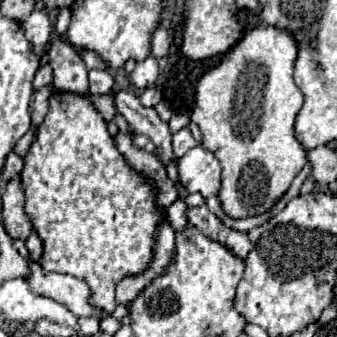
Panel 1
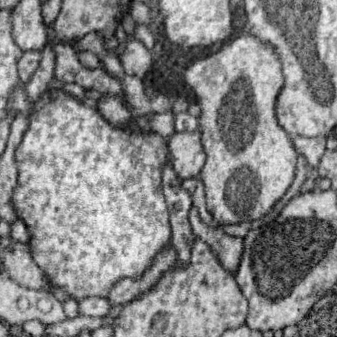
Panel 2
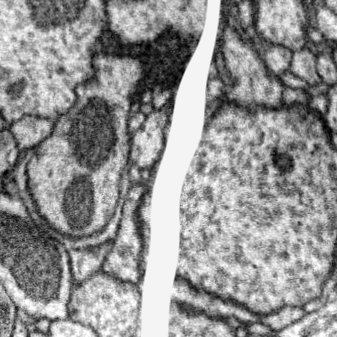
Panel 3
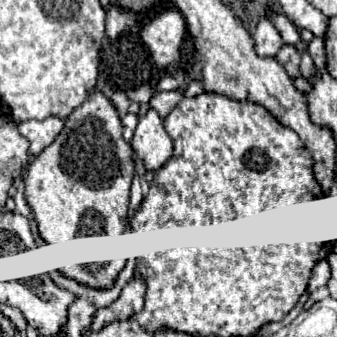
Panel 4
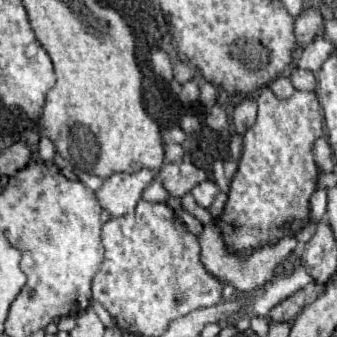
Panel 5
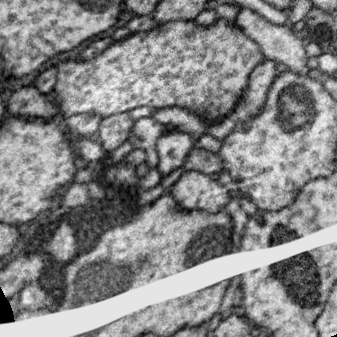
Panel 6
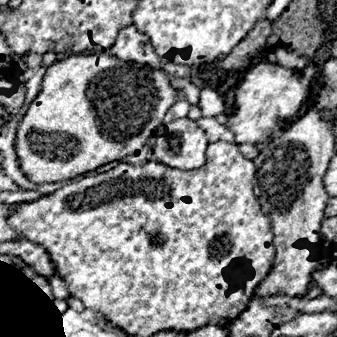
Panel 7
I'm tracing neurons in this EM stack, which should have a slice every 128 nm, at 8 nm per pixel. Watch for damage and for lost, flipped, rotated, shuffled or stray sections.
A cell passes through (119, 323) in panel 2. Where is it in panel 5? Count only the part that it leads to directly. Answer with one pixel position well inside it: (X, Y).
(152, 273)

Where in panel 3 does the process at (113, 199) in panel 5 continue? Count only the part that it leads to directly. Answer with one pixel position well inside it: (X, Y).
(148, 142)

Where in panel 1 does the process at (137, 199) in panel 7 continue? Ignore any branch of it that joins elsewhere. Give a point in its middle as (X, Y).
(98, 220)

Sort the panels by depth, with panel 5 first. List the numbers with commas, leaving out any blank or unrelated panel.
5, 6, 1, 2, 3, 4, 7

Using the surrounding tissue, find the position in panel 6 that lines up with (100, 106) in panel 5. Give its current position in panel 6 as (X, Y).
(151, 262)

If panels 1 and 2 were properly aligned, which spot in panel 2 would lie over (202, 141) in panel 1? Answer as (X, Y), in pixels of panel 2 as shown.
(193, 129)

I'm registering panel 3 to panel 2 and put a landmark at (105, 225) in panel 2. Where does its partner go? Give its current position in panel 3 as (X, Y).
(243, 231)

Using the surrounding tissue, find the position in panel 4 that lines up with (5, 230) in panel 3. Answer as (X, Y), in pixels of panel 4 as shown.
(16, 235)

